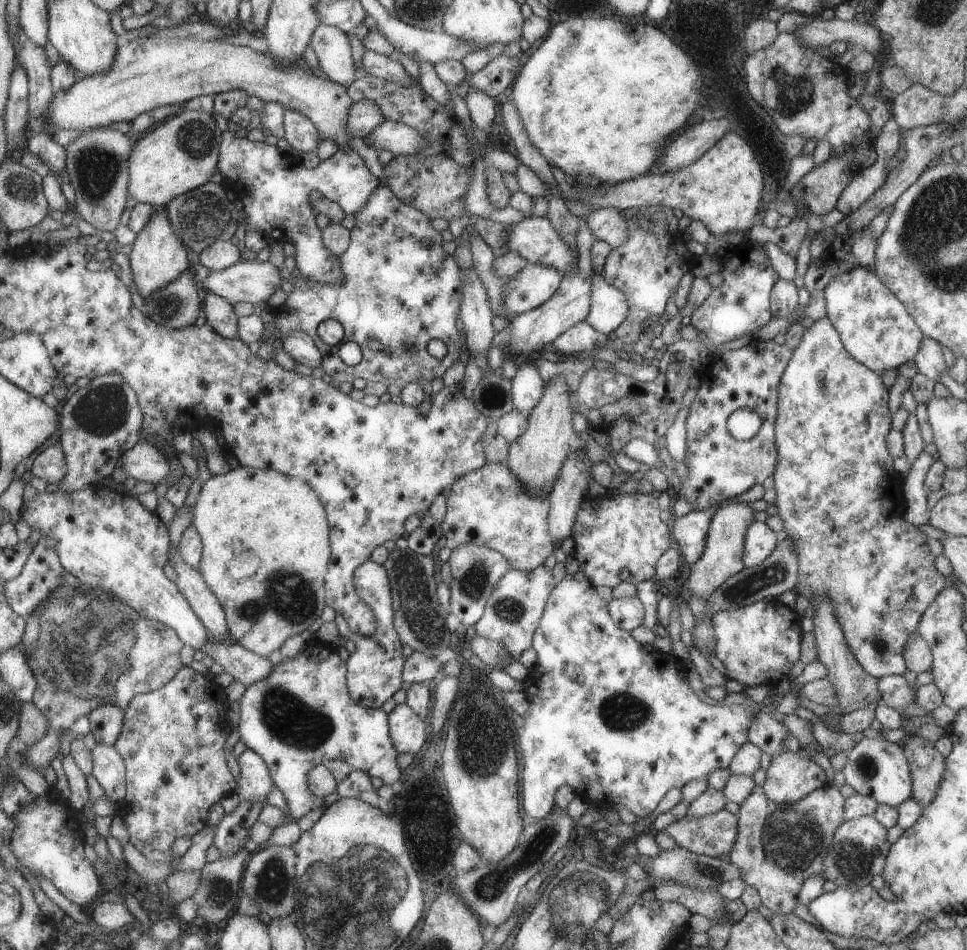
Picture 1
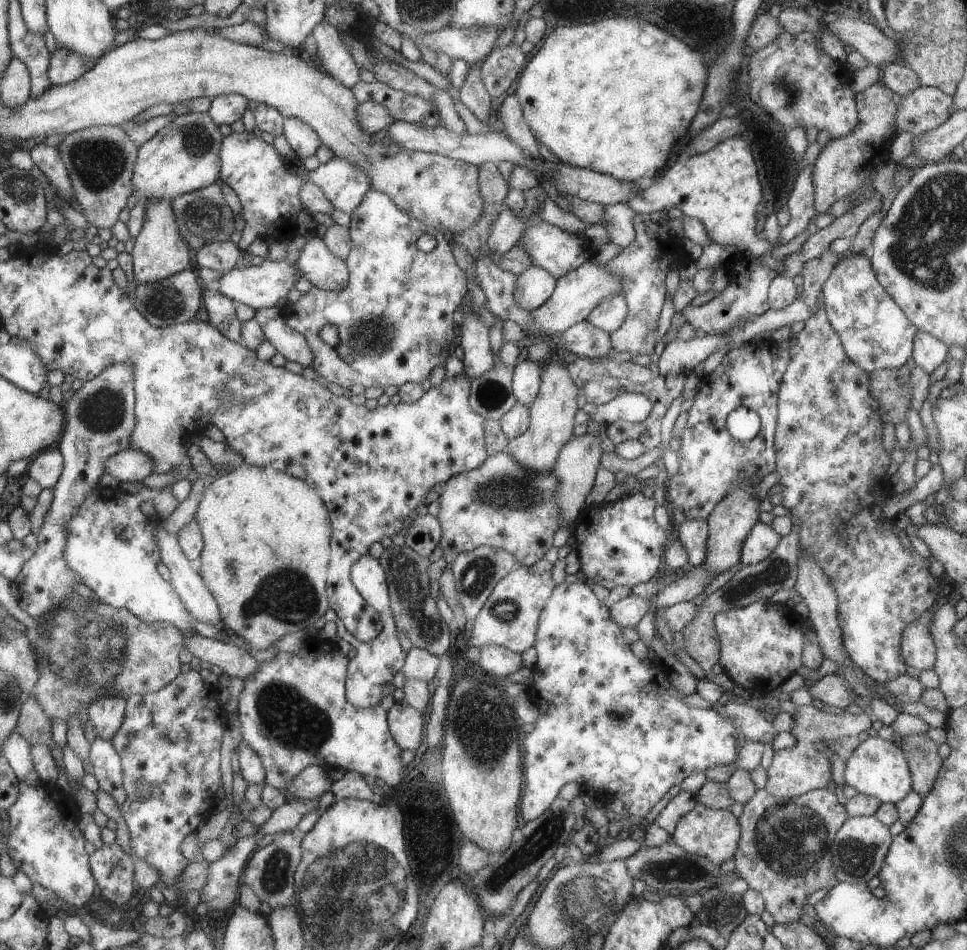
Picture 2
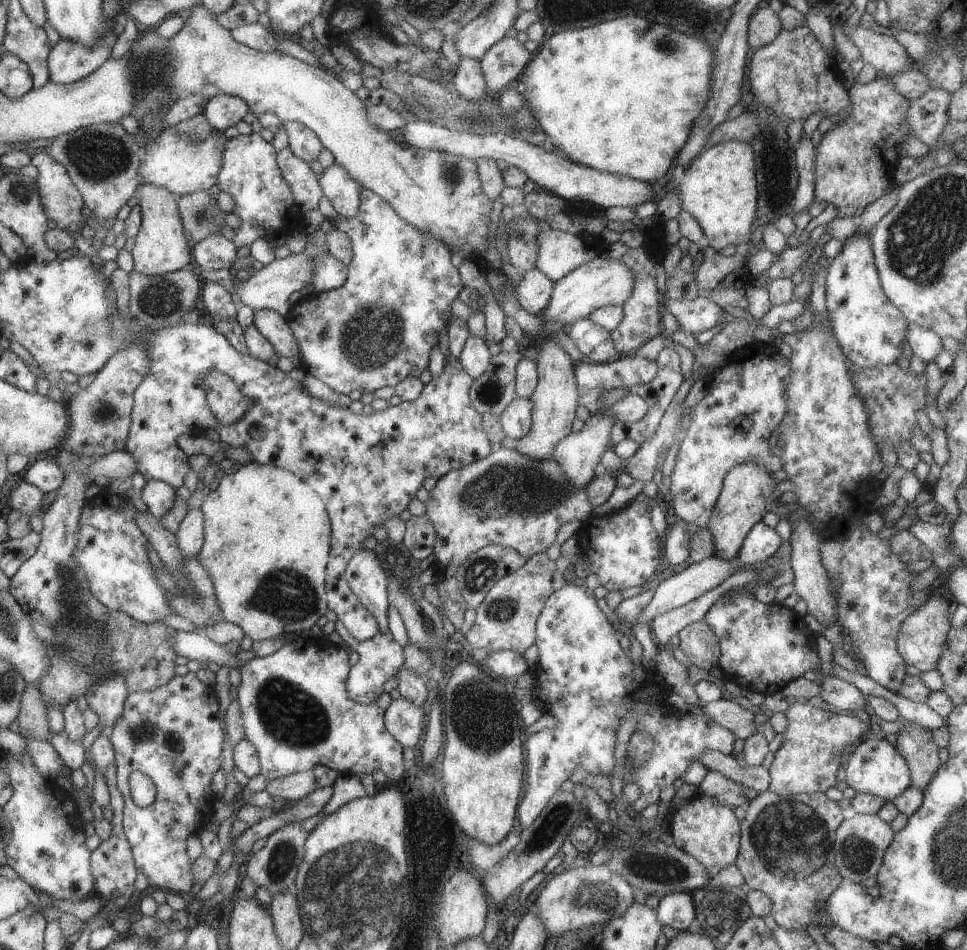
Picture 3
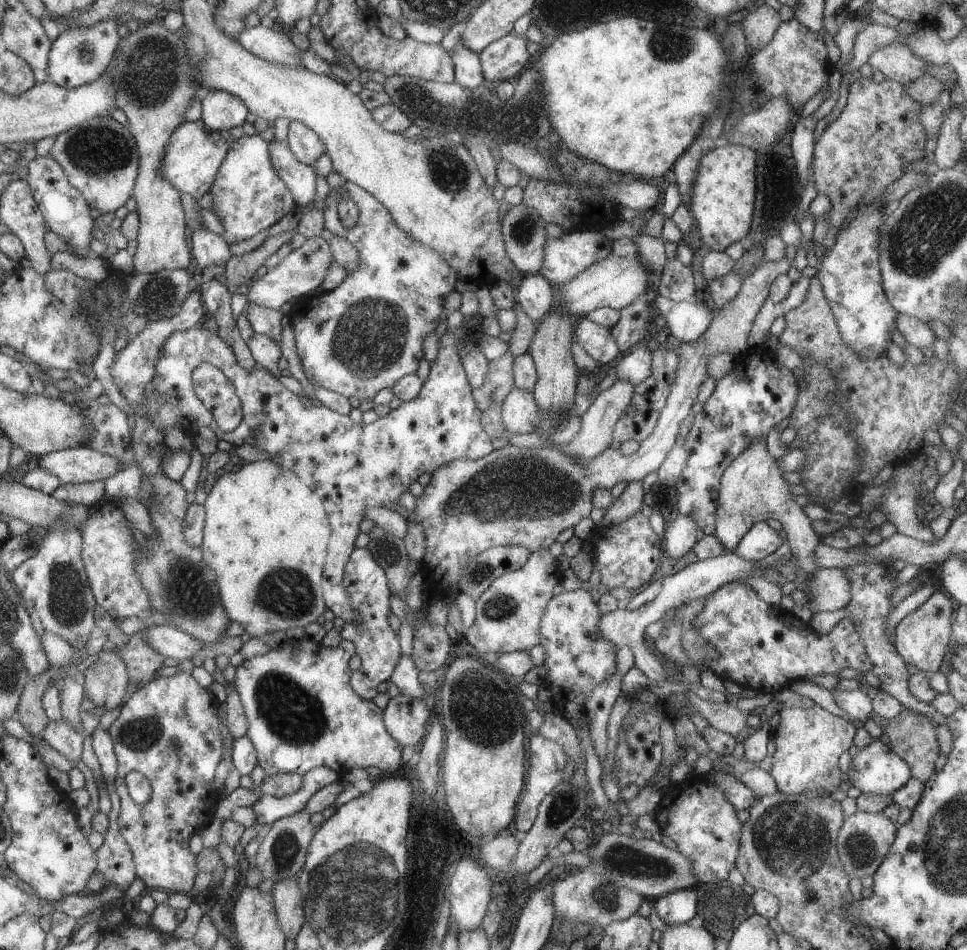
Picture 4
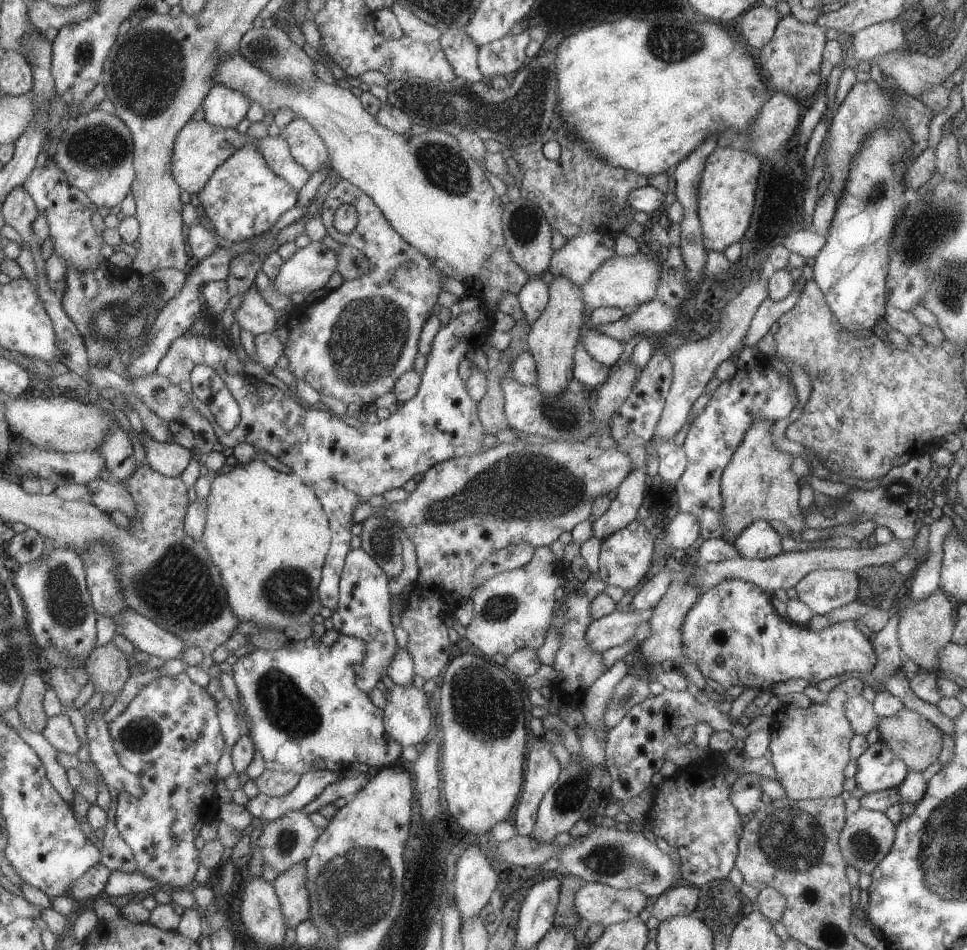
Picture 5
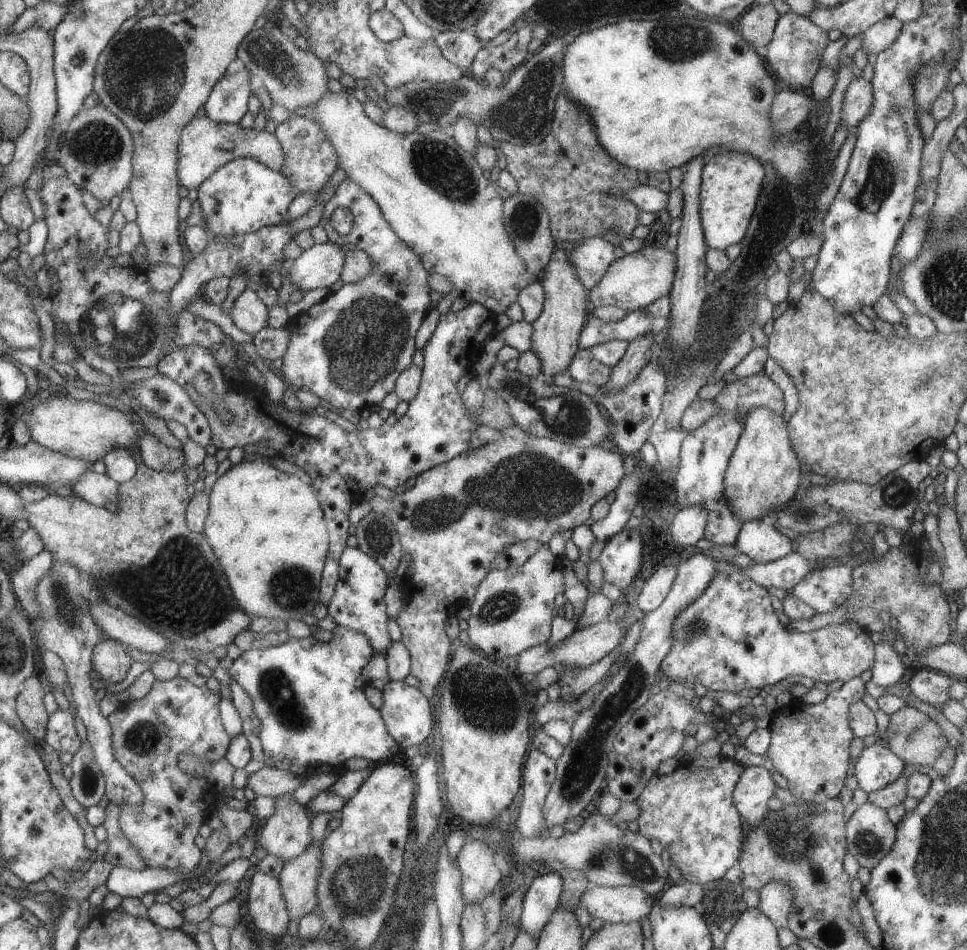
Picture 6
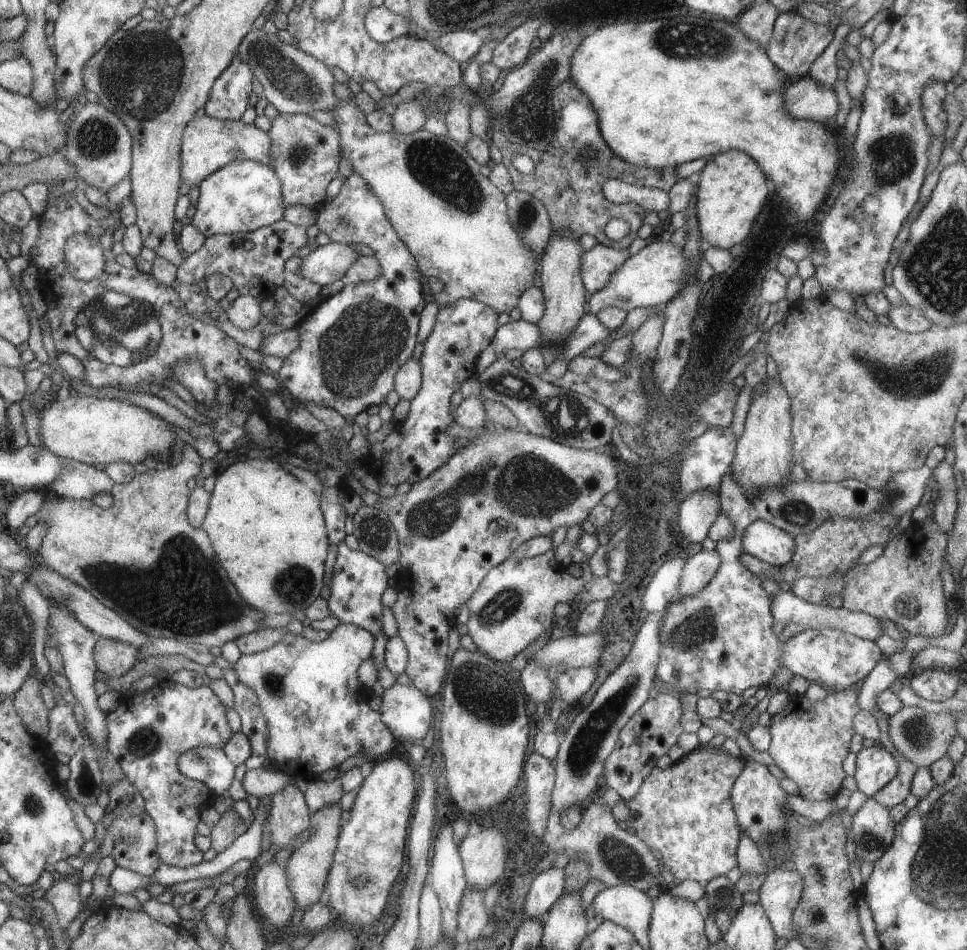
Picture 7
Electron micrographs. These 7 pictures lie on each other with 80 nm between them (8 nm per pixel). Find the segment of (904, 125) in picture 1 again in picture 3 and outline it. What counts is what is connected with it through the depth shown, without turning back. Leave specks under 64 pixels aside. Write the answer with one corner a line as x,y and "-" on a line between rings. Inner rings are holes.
930,89
918,99
909,101
907,124
915,136
929,149
936,148
937,137
948,122
947,109
951,95
943,89

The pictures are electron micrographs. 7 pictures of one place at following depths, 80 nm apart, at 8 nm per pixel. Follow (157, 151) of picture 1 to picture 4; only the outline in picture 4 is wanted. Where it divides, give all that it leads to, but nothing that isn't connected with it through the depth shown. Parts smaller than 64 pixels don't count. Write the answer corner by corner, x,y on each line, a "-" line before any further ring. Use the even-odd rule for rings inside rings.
201,118
193,122
183,121
166,142
160,162
160,173
180,193
187,193
194,199
199,199
202,194
208,192
233,140
235,139
228,131
209,130

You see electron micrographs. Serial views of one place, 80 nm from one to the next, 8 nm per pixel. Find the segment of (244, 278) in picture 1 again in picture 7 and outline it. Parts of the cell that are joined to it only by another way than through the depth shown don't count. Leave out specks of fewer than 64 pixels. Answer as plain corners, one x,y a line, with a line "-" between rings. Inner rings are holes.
331,241
317,246
307,258
302,259
301,276
320,287
340,279
359,256
351,245

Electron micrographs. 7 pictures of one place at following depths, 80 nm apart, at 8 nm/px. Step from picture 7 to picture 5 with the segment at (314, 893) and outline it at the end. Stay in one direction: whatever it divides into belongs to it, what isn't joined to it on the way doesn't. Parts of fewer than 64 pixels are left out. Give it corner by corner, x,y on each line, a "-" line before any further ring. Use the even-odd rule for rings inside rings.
300,860
281,871
272,881
286,928
310,918
310,904
306,889
306,860

